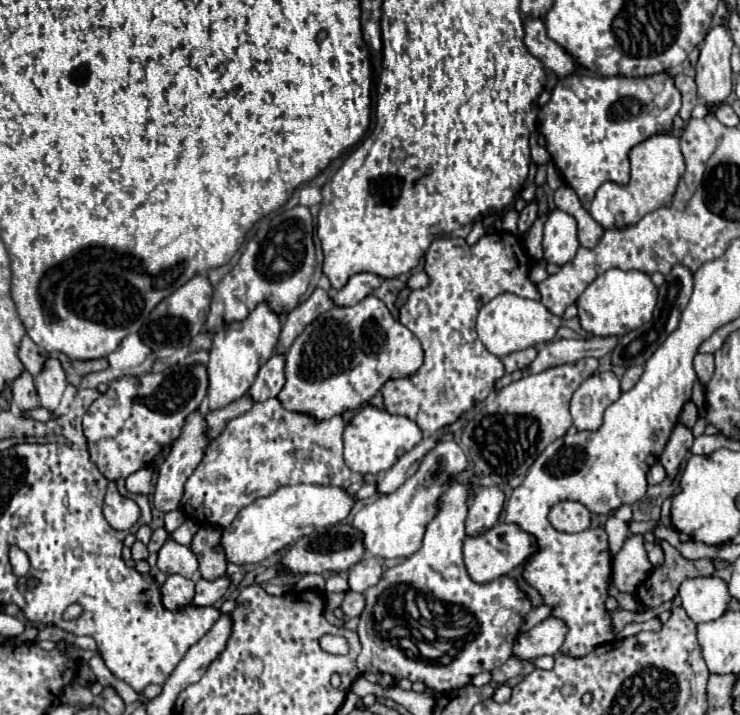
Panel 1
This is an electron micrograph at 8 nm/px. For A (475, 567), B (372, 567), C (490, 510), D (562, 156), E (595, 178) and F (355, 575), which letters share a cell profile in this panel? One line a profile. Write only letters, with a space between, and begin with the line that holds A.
A
B F
C
D E

